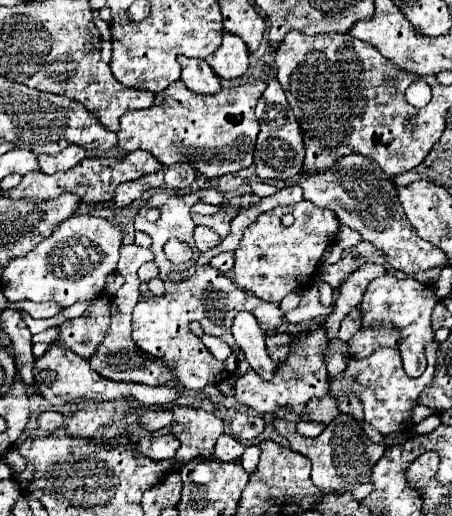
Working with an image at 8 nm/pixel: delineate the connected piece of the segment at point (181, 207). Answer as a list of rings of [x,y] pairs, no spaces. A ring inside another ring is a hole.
[[[203,188],[203,190],[191,192],[191,194],[183,194],[183,196],[181,196],[181,194],[173,194],[173,192],[155,192],[155,194],[149,198],[147,206],[143,206],[143,208],[139,210],[139,214],[135,216],[135,230],[141,230],[141,232],[145,232],[145,234],[151,236],[151,240],[153,240],[151,250],[153,250],[153,254],[155,254],[155,264],[159,266],[159,272],[161,272],[159,278],[163,278],[163,274],[167,276],[169,272],[182,272],[193,266],[193,262],[195,262],[197,256],[199,256],[199,250],[193,246],[193,228],[195,228],[195,224],[193,224],[193,220],[191,220],[191,216],[189,216],[189,210],[191,210],[191,206],[197,204],[197,202],[223,204],[223,196],[225,196],[225,194],[223,194],[221,190],[215,190],[215,188]],[[153,206],[161,208],[161,218],[159,218],[157,222],[149,222],[149,220],[145,218],[145,212],[147,212],[149,208],[153,208]],[[169,238],[177,238],[177,240],[189,244],[193,252],[192,258],[183,264],[173,264],[171,260],[167,260],[165,254],[163,254],[163,250],[161,250],[161,246],[163,246],[165,240],[169,240]]]

